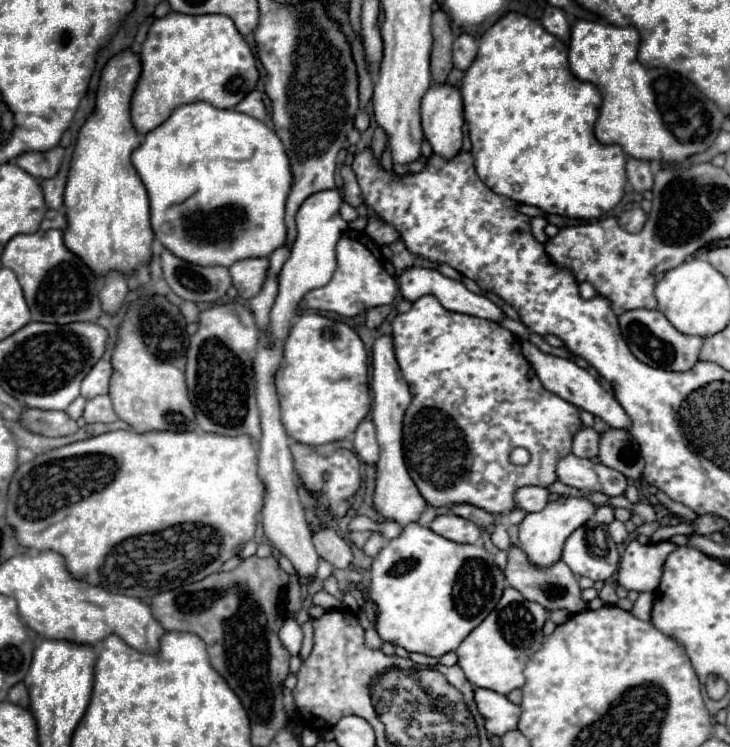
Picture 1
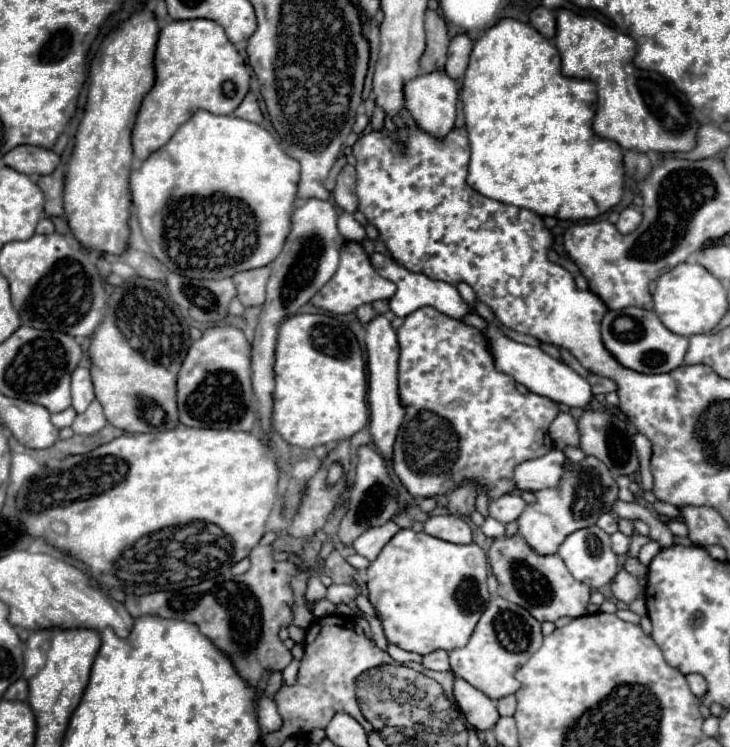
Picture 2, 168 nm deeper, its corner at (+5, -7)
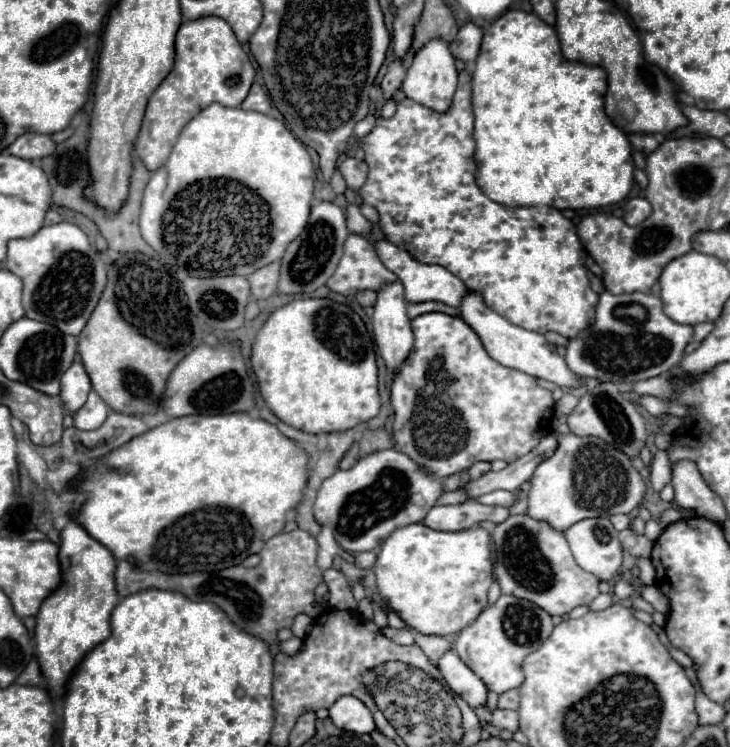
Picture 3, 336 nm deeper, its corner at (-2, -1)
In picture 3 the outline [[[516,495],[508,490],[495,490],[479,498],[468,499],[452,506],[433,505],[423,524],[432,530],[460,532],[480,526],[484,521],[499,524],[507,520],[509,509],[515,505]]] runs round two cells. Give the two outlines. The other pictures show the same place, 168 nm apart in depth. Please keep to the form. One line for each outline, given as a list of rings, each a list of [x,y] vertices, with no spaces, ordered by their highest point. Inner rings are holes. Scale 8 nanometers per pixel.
[[[495,490],[488,492],[488,494],[482,494],[479,498],[476,498],[480,504],[488,506],[502,506],[510,509],[513,504],[515,505],[516,495],[508,490]]]
[[[470,498],[463,504],[433,505],[422,523],[432,530],[460,532],[480,526],[484,521],[494,522],[496,525],[505,522],[509,512],[509,509],[502,506],[483,505]]]

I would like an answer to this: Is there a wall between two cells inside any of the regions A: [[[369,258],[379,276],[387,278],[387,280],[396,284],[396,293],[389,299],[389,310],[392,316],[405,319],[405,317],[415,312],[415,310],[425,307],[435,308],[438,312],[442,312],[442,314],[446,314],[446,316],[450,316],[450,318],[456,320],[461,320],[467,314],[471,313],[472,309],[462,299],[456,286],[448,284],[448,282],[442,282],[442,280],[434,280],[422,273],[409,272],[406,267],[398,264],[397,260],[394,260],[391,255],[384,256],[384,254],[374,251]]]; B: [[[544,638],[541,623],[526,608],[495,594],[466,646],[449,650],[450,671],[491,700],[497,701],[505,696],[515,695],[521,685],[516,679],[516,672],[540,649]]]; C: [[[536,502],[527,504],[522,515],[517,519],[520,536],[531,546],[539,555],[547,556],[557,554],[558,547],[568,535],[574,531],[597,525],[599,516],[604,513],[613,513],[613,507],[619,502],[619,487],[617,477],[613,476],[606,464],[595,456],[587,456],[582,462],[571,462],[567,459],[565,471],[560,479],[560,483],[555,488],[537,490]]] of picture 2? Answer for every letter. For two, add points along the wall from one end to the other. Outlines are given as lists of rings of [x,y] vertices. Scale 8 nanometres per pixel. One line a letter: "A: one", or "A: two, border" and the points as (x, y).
A: one
B: one
C: one

